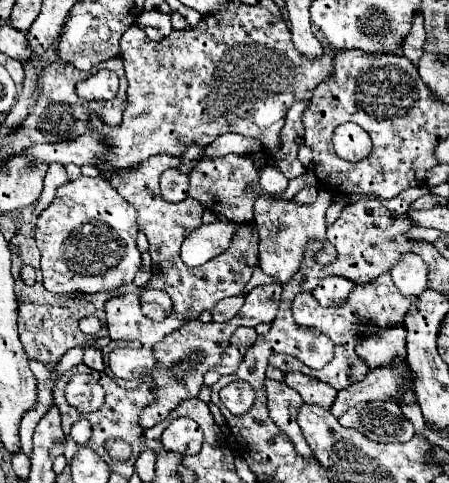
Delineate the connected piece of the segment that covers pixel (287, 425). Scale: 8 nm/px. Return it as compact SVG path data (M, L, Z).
M266 380L266 398L268 398L268 414L272 418L272 422L294 442L298 454L312 458L312 450L306 444L302 430L296 424L296 416L298 416L298 408L302 406L302 398L298 396L298 392L290 390L284 382L276 382L276 380Z

